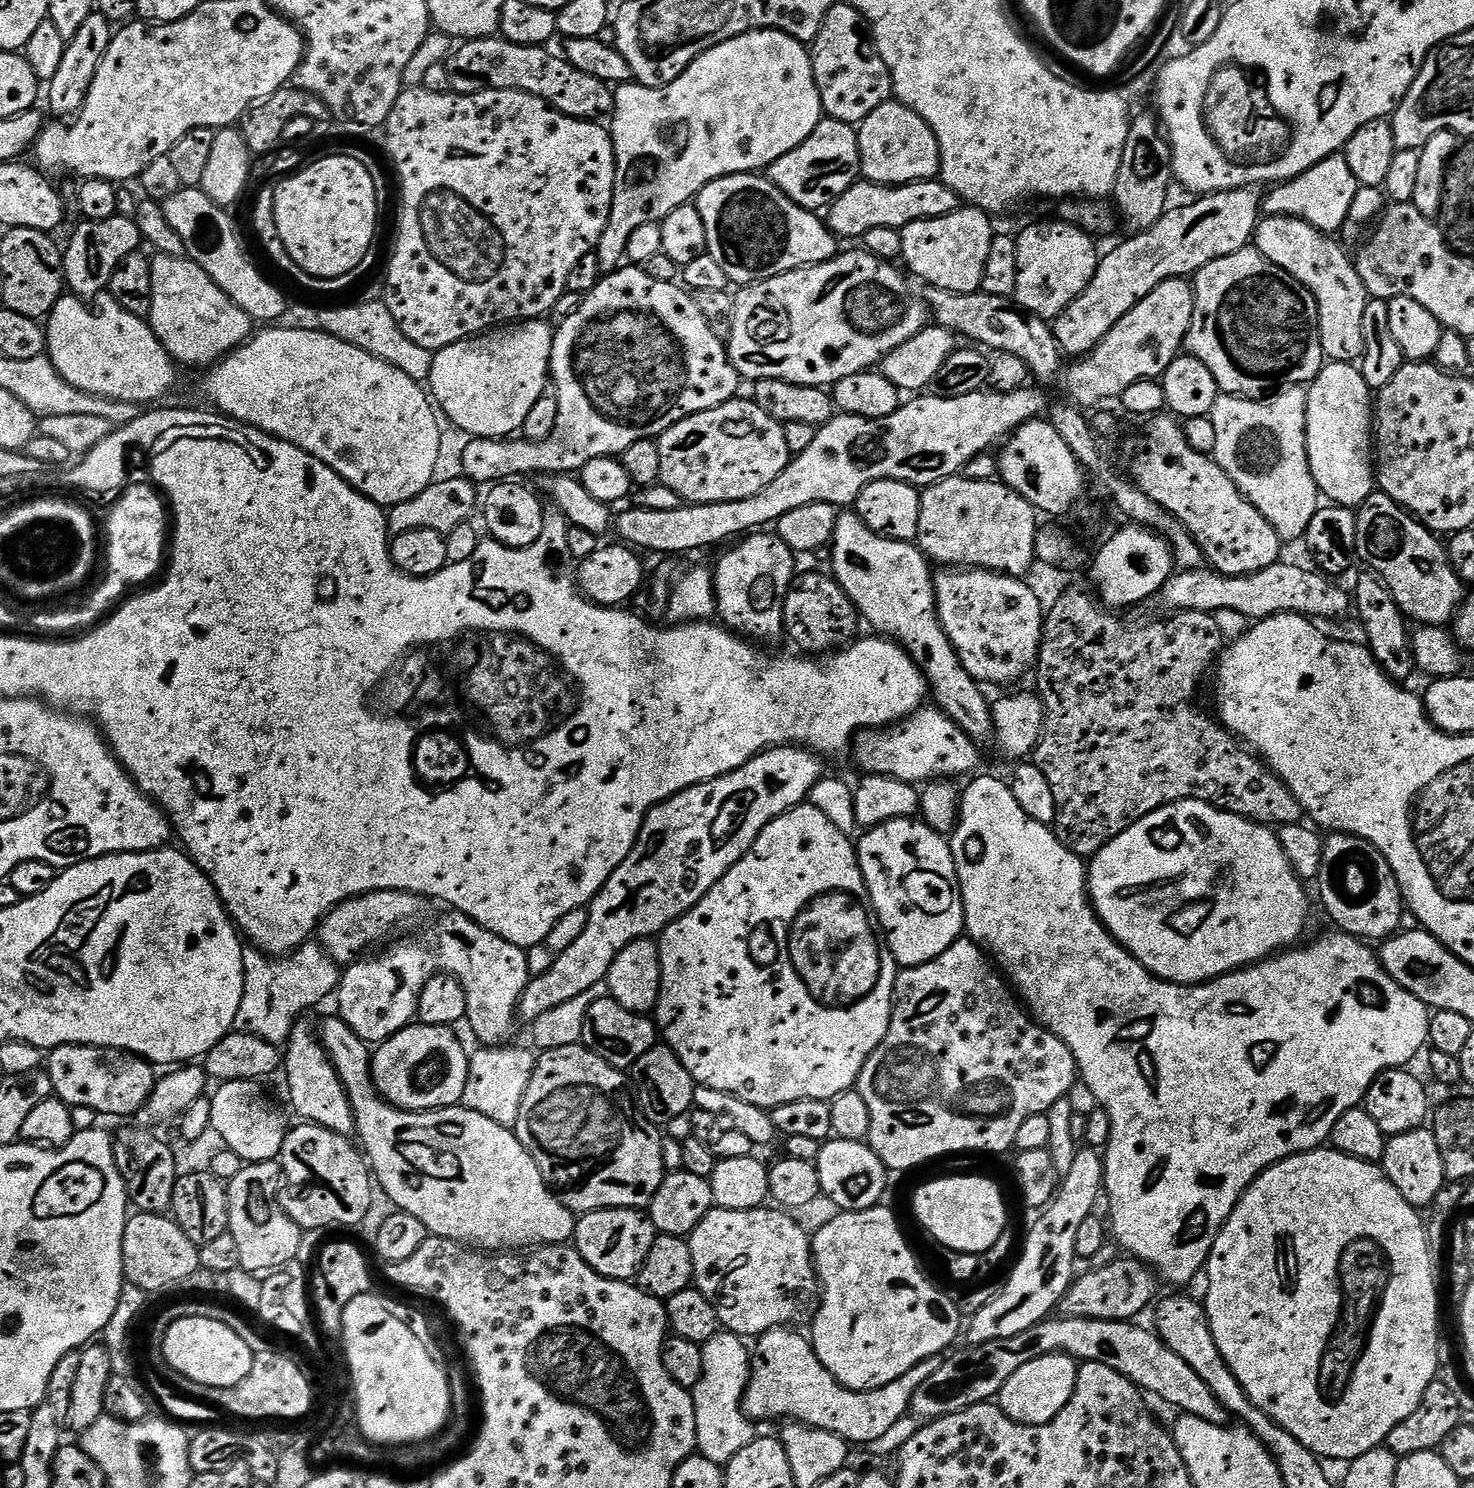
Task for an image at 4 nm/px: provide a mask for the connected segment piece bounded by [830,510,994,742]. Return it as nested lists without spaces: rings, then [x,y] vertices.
[[[844,510],[840,512],[838,522],[834,526],[830,553],[832,552],[831,575],[842,586],[842,590],[854,602],[860,611],[861,617],[873,624],[877,633],[891,638],[897,644],[907,648],[912,659],[920,665],[925,676],[930,681],[931,691],[934,693],[935,703],[940,711],[951,718],[973,741],[981,742],[993,735],[992,704],[984,697],[985,689],[967,672],[940,625],[936,613],[936,588],[932,584],[934,575],[930,561],[915,543],[907,540],[892,540],[889,536],[880,536],[874,530],[867,528],[862,518],[855,511]]]

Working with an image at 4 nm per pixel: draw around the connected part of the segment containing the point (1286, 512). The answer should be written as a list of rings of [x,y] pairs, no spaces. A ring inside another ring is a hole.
[[[1285,386],[1275,394],[1258,400],[1246,400],[1242,396],[1219,395],[1210,413],[1212,420],[1212,448],[1218,466],[1230,474],[1245,498],[1260,511],[1274,526],[1281,541],[1296,540],[1307,533],[1311,519],[1322,504],[1322,493],[1317,488],[1306,446],[1306,406],[1308,388],[1304,386]]]

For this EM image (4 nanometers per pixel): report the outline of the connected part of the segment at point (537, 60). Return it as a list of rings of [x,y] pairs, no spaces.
[[[496,34],[461,43],[446,61],[452,91],[467,94],[484,92],[487,88],[518,90],[542,98],[570,118],[600,122],[611,117],[614,92],[609,81],[594,78],[594,74],[582,74],[582,70],[564,59],[563,55],[556,53],[555,56],[548,50],[539,44],[515,44]]]

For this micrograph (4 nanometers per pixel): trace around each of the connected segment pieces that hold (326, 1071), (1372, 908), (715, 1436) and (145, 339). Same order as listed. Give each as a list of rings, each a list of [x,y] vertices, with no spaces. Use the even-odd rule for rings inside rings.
[[[301,1018],[293,1026],[292,1036],[286,1045],[286,1055],[282,1060],[283,1071],[288,1071],[288,1096],[301,1121],[320,1124],[338,1134],[351,1137],[357,1131],[357,1125],[352,1104],[348,1101],[348,1091],[336,1073],[327,1048],[306,1021],[307,1019]]]
[[[1331,833],[1325,837],[1320,870],[1320,900],[1339,931],[1349,936],[1359,936],[1365,942],[1383,942],[1401,927],[1406,911],[1404,892],[1389,860],[1374,843],[1352,833]]]
[[[721,1330],[714,1334],[703,1344],[704,1349],[704,1369],[702,1378],[691,1389],[692,1401],[696,1406],[696,1446],[699,1455],[710,1458],[710,1462],[721,1466],[727,1465],[729,1460],[738,1454],[738,1450],[746,1450],[750,1442],[757,1439],[757,1425],[753,1423],[749,1416],[744,1413],[744,1391],[748,1388],[748,1378],[752,1370],[750,1359],[750,1348],[746,1345],[745,1337],[738,1336],[734,1332]]]
[[[65,294],[46,317],[46,355],[57,372],[70,385],[94,396],[122,400],[148,406],[151,400],[164,396],[176,384],[177,361],[173,360],[154,334],[151,323],[143,316],[126,311],[111,298],[101,308],[87,308],[85,301],[75,294]]]

